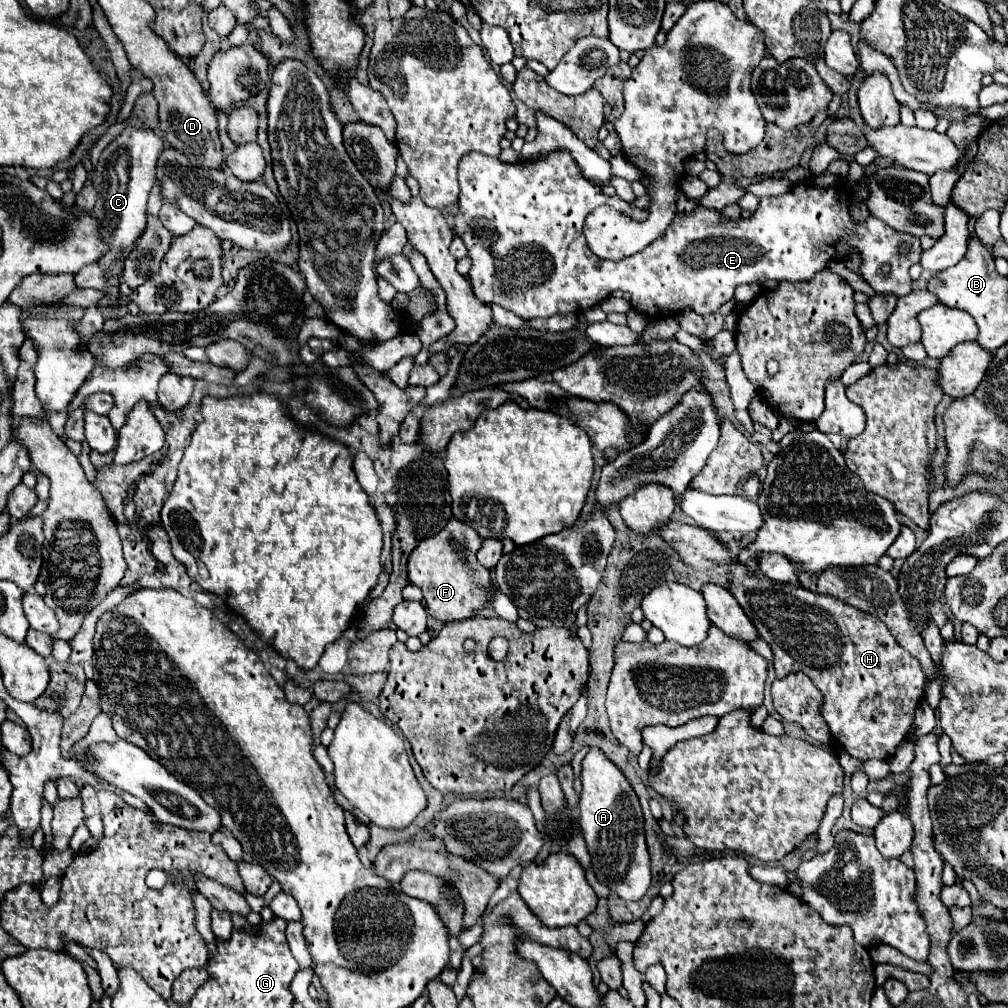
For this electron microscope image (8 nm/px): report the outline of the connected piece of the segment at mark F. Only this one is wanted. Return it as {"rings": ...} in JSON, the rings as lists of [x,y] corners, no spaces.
{"rings":[[[450,520],[444,530],[422,540],[412,550],[408,558],[408,582],[422,590],[422,602],[434,620],[468,620],[492,602],[492,592],[496,592],[492,574],[476,560],[480,544],[482,540],[472,528],[458,520]]]}

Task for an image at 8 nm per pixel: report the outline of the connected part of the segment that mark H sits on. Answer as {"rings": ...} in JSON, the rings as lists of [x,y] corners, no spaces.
{"rings":[[[670,522],[660,528],[660,536],[692,570],[728,568],[728,590],[744,614],[750,616],[758,634],[770,644],[776,678],[784,678],[790,672],[804,672],[814,682],[824,696],[822,718],[852,758],[892,758],[898,744],[912,730],[914,712],[924,698],[926,676],[920,662],[896,644],[882,620],[834,596],[816,594],[796,584],[776,584],[762,570],[748,572],[736,558],[732,560],[728,546],[708,530]]]}

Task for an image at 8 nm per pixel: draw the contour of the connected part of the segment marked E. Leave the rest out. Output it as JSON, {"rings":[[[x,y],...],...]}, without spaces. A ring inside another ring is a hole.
{"rings":[[[554,150],[544,158],[520,160],[516,164],[504,164],[498,158],[488,158],[482,154],[468,154],[460,160],[458,180],[460,200],[458,214],[454,218],[454,232],[464,240],[468,256],[472,258],[472,268],[468,272],[472,290],[480,302],[496,302],[524,320],[584,312],[600,304],[616,290],[630,292],[632,308],[648,320],[662,320],[686,308],[694,310],[700,316],[708,316],[714,314],[724,302],[734,298],[734,290],[738,284],[760,284],[764,280],[810,280],[826,266],[828,260],[842,260],[844,254],[854,246],[860,250],[862,256],[862,278],[876,292],[892,292],[896,296],[904,296],[910,292],[912,286],[908,268],[920,260],[922,252],[918,238],[896,232],[878,218],[868,216],[860,224],[852,222],[848,214],[850,198],[844,188],[840,200],[836,186],[818,190],[808,184],[794,184],[782,196],[760,198],[756,212],[748,220],[732,220],[726,218],[722,212],[704,206],[698,206],[690,214],[676,212],[672,224],[660,238],[656,238],[638,254],[612,262],[600,260],[588,248],[582,232],[586,216],[602,204],[622,206],[624,214],[640,214],[640,208],[632,208],[620,198],[608,198],[598,186],[584,180],[580,166],[576,164],[576,160],[572,160],[572,154],[568,150]],[[900,244],[908,244],[910,250],[902,254]],[[884,266],[890,266],[888,274],[882,272]]]}

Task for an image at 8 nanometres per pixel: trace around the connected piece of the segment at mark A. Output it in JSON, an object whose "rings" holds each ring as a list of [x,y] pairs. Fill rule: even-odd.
{"rings":[[[590,748],[582,760],[580,830],[592,856],[596,878],[624,900],[640,900],[650,886],[650,858],[644,840],[644,818],[638,796],[622,770],[606,754]]]}

